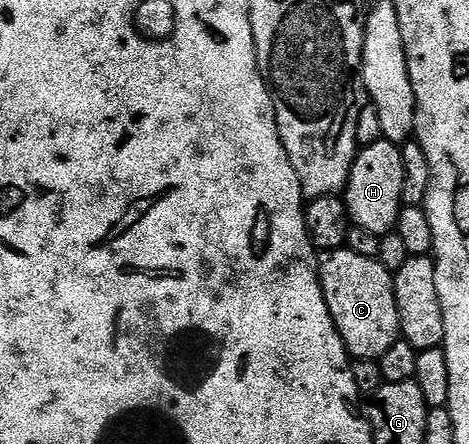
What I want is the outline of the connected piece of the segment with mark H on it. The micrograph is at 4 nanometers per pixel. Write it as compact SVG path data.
M380 139L364 146L353 158L349 181L343 190L343 200L349 208L349 220L356 228L366 229L378 235L394 232L397 216L401 214L403 195L402 146Z

